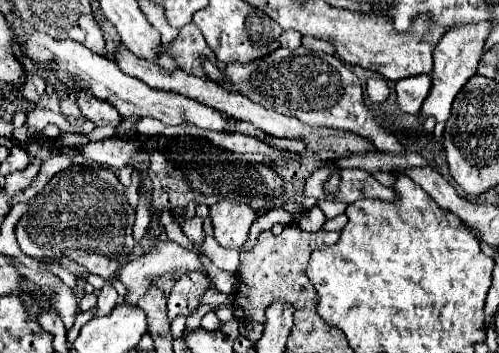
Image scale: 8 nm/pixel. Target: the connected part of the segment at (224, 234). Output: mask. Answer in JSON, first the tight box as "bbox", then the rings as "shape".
{"bbox":[210,201,256,249],"shape":[[[222,201],[210,207],[210,219],[214,227],[214,239],[224,249],[238,249],[246,243],[250,225],[256,219],[256,215],[246,205],[234,205],[230,201]]]}

